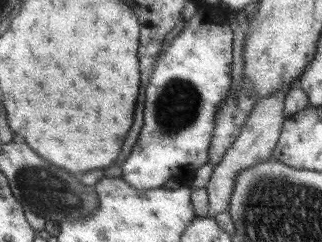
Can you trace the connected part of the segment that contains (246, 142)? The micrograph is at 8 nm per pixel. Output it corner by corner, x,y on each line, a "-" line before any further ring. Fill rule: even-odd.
280,90
276,92
274,96
266,96
262,100
256,100
252,112
248,114
242,130
240,130
240,136
234,140
234,144
226,150
224,158
220,160
218,166
214,166
214,172
212,172
212,178
206,186
206,194
210,198
210,218
218,212
224,212
228,210
228,200
230,196
234,194
232,188
234,188
234,180
236,180
236,174
244,168
250,168
250,166
256,166
260,162
266,162
272,152
274,152
274,146
280,138
280,132
282,132
282,124
286,120
284,116
284,98
286,98
288,90

